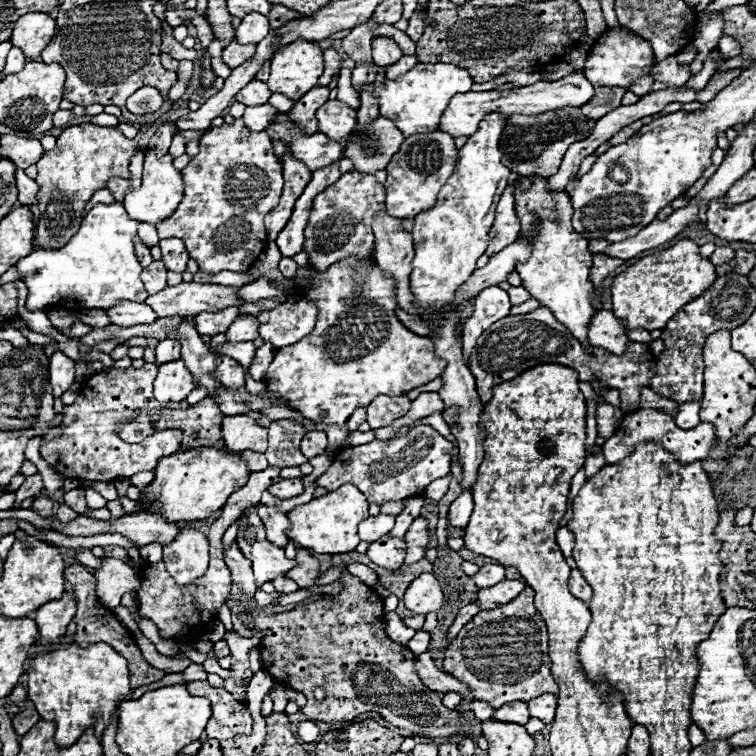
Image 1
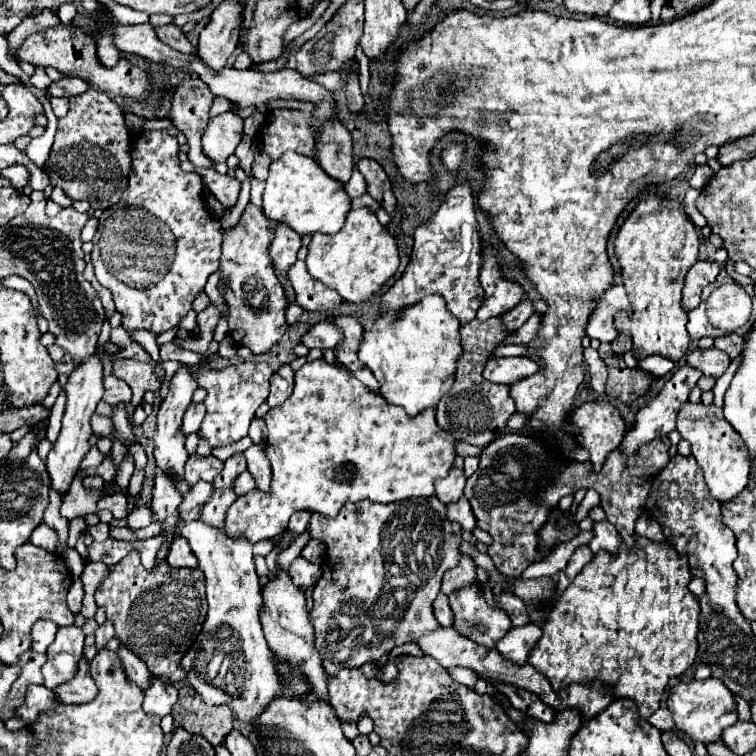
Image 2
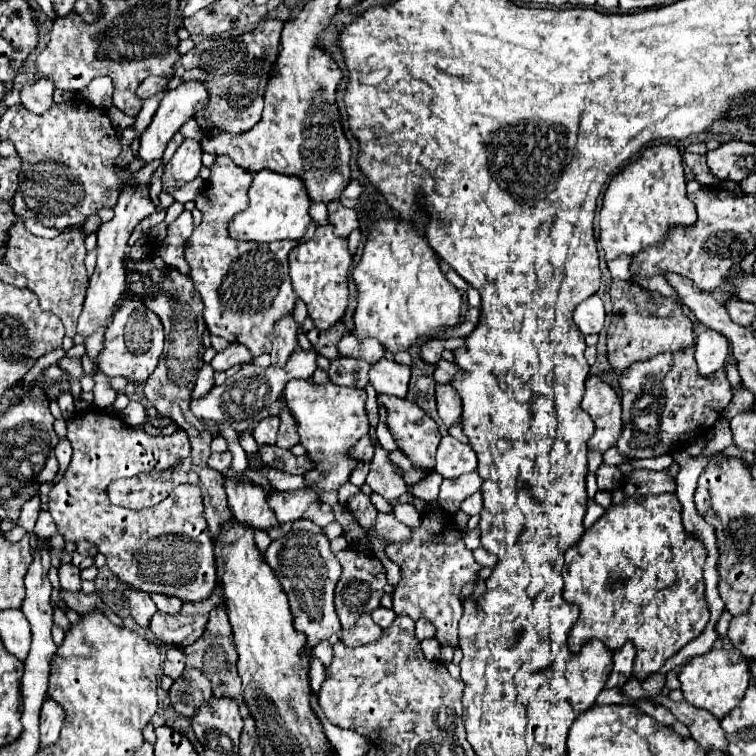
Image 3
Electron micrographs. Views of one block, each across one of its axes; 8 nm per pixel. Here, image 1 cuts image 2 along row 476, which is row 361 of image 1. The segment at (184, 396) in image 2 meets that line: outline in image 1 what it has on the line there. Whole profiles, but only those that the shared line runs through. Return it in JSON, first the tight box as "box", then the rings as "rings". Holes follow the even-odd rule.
{"box":[154,360,194,402],"rings":[[[182,360],[166,362],[158,366],[154,380],[154,396],[158,402],[180,402],[194,390],[194,376]]]}

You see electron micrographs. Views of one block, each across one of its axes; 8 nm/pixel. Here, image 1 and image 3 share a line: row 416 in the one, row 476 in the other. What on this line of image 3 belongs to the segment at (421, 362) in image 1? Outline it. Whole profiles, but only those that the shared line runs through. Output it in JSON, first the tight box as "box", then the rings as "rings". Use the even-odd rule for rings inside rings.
{"box":[284,380,368,490],"rings":[[[294,380],[284,386],[284,398],[296,416],[300,444],[306,446],[310,458],[318,464],[318,468],[306,472],[304,478],[318,490],[338,490],[350,480],[350,470],[356,466],[356,460],[350,460],[346,452],[368,432],[368,418],[364,412],[366,392],[332,382],[312,384],[310,380]]]}

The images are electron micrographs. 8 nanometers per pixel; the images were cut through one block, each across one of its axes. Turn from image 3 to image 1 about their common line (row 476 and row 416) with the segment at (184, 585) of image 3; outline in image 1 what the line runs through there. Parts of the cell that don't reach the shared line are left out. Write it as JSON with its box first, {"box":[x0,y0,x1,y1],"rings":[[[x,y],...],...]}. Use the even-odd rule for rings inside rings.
{"box":[40,364,190,482],"rings":[[[144,364],[142,368],[106,368],[90,376],[80,390],[80,396],[74,404],[64,406],[62,410],[62,434],[40,446],[44,460],[64,478],[80,478],[88,482],[108,482],[118,476],[130,478],[144,470],[154,470],[160,458],[179,451],[182,432],[178,429],[166,429],[155,432],[144,442],[129,444],[120,440],[114,430],[130,420],[132,412],[152,412],[160,408],[182,408],[190,406],[186,400],[176,402],[176,406],[166,406],[152,396],[152,382],[158,374],[156,364]]]}

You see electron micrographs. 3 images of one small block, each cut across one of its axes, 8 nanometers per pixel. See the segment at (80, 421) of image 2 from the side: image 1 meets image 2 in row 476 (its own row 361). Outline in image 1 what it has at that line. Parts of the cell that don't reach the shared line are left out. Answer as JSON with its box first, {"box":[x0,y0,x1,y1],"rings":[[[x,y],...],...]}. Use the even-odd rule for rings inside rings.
{"box":[50,352,74,398],"rings":[[[62,352],[50,356],[50,384],[54,398],[60,398],[74,384],[74,360]]]}

